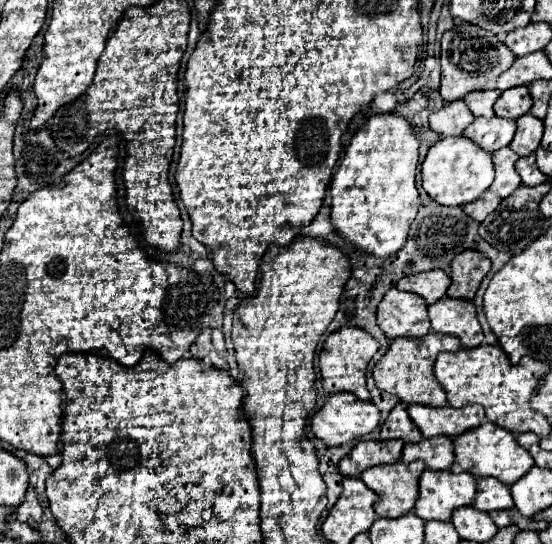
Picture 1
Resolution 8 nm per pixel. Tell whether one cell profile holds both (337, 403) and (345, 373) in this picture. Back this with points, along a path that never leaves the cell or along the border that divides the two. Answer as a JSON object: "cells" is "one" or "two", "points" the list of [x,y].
{"cells":"two","points":[[328,395],[337,394],[338,392],[349,392],[355,394],[360,400],[371,401]]}

